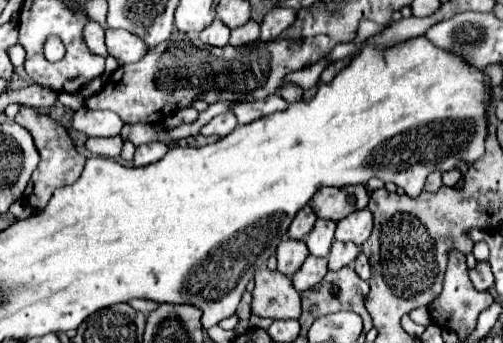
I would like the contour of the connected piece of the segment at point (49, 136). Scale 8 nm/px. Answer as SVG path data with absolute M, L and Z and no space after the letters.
M20 107L20 113L16 117L16 123L20 123L22 127L26 127L30 131L30 135L34 137L34 143L36 143L36 149L40 151L40 163L38 167L34 169L32 173L32 193L28 197L28 203L34 207L34 209L44 209L52 197L52 193L58 189L58 187L64 187L64 185L72 185L82 169L84 169L84 161L86 157L80 155L74 145L72 145L72 139L70 135L66 133L66 129L62 125L58 125L56 119L52 119L48 113L40 113L36 109L30 109L30 107Z

